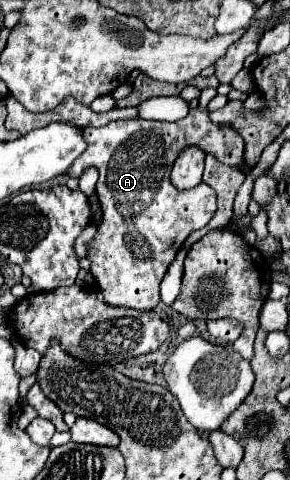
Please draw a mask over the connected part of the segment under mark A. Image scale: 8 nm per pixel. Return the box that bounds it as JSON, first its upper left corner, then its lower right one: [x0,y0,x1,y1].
[68,109,244,311]

